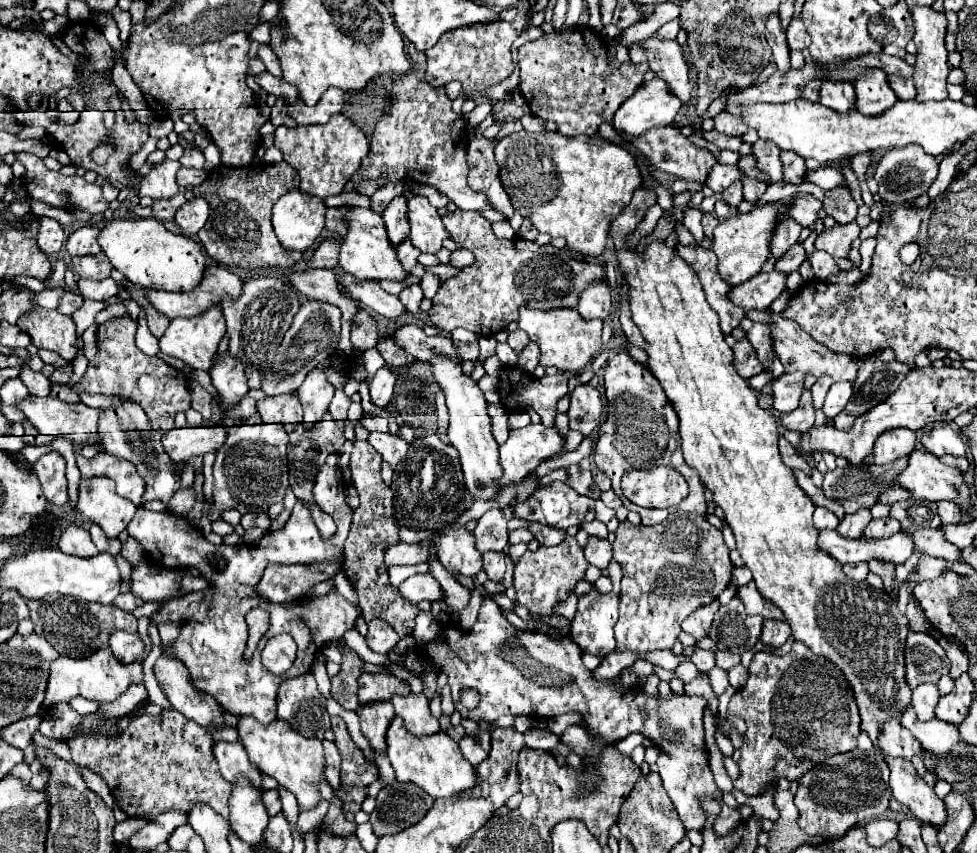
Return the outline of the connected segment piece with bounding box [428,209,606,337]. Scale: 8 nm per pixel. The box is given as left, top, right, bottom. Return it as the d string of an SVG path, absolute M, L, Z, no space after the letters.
M454 211L442 217L446 231L452 235L454 241L460 241L466 249L470 249L476 255L474 265L464 267L456 277L444 281L438 289L438 293L432 299L432 309L430 309L430 319L434 323L434 327L440 329L442 335L450 337L450 333L458 327L474 331L476 335L486 335L492 337L500 331L504 331L512 321L518 321L518 309L530 307L530 309L542 309L542 311L552 311L552 309L576 309L578 305L578 297L580 293L598 281L606 279L606 269L596 265L596 263L588 263L588 261L578 261L574 257L568 255L566 249L556 249L552 245L536 245L534 241L526 241L522 237L516 237L512 241L506 239L496 239L496 235L492 233L492 223L482 217L480 213L470 213L470 211Z

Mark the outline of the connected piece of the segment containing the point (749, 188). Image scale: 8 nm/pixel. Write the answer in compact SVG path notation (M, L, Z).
M744 177L742 179L742 185L744 185L744 199L746 201L756 201L760 199L760 195L766 191L766 183L760 181L760 179L750 179L750 177Z

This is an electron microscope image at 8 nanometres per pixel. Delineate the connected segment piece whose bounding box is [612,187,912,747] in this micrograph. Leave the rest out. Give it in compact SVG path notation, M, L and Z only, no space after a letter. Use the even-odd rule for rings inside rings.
M642 187L634 191L630 205L620 217L616 217L616 223L612 223L612 237L620 267L628 275L632 319L642 337L648 341L646 353L650 357L650 371L662 383L674 411L680 417L684 461L700 473L702 483L714 493L718 507L724 509L724 519L736 537L736 549L740 551L744 565L752 571L760 595L782 609L796 641L804 641L818 657L832 661L844 673L846 681L852 685L854 699L860 709L860 729L866 731L872 743L878 747L882 725L888 719L900 721L902 713L912 701L912 689L904 677L904 647L910 633L910 621L898 611L896 601L884 589L874 589L866 581L856 583L848 579L842 571L842 563L818 547L820 531L812 523L812 513L816 507L812 499L798 487L792 469L788 469L782 461L776 417L772 411L760 409L754 389L736 373L732 365L732 349L724 341L724 335L718 327L718 315L708 305L696 271L684 263L674 249L664 247L664 243L648 245L644 259L640 259L636 251L628 251L624 247L626 235L636 229L646 209L654 203L656 195L650 189ZM870 627L876 631L876 635L872 639L864 637L864 643L858 643L858 639L862 639L860 633Z

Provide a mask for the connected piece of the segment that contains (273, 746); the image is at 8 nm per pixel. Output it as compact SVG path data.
M242 717L238 721L238 735L240 743L244 745L250 761L268 777L274 777L284 789L292 791L298 799L300 809L314 809L322 799L318 785L324 779L324 749L318 739L302 737L300 733L292 731L292 727L280 719L270 723L268 727L256 723L256 719Z

